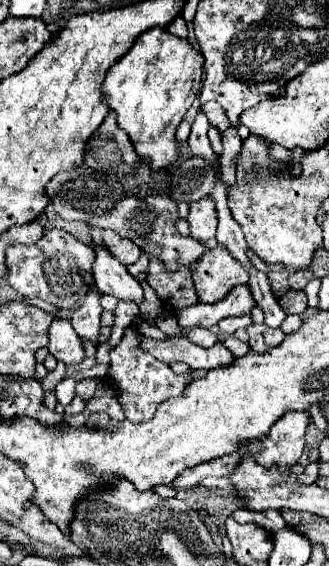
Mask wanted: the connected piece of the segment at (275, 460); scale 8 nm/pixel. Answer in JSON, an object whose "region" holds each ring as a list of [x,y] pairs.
{"region":[[[289,411],[283,415],[263,439],[255,439],[245,447],[255,461],[263,467],[277,467],[283,475],[291,473],[291,467],[299,463],[305,451],[305,429],[309,425],[307,411]]]}

